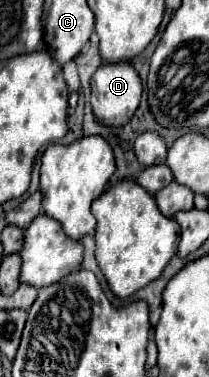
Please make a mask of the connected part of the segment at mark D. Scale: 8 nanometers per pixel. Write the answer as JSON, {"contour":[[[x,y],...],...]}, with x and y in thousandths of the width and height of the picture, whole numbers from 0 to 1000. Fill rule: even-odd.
{"contour":[[[569,164],[569,170],[483,170],[464,180],[464,196],[445,196],[445,218],[435,218],[435,286],[455,302],[455,318],[474,329],[502,334],[589,334],[608,329],[656,281],[665,281],[665,260],[675,260],[675,207],[656,196],[656,186],[617,170],[617,164]]]}

